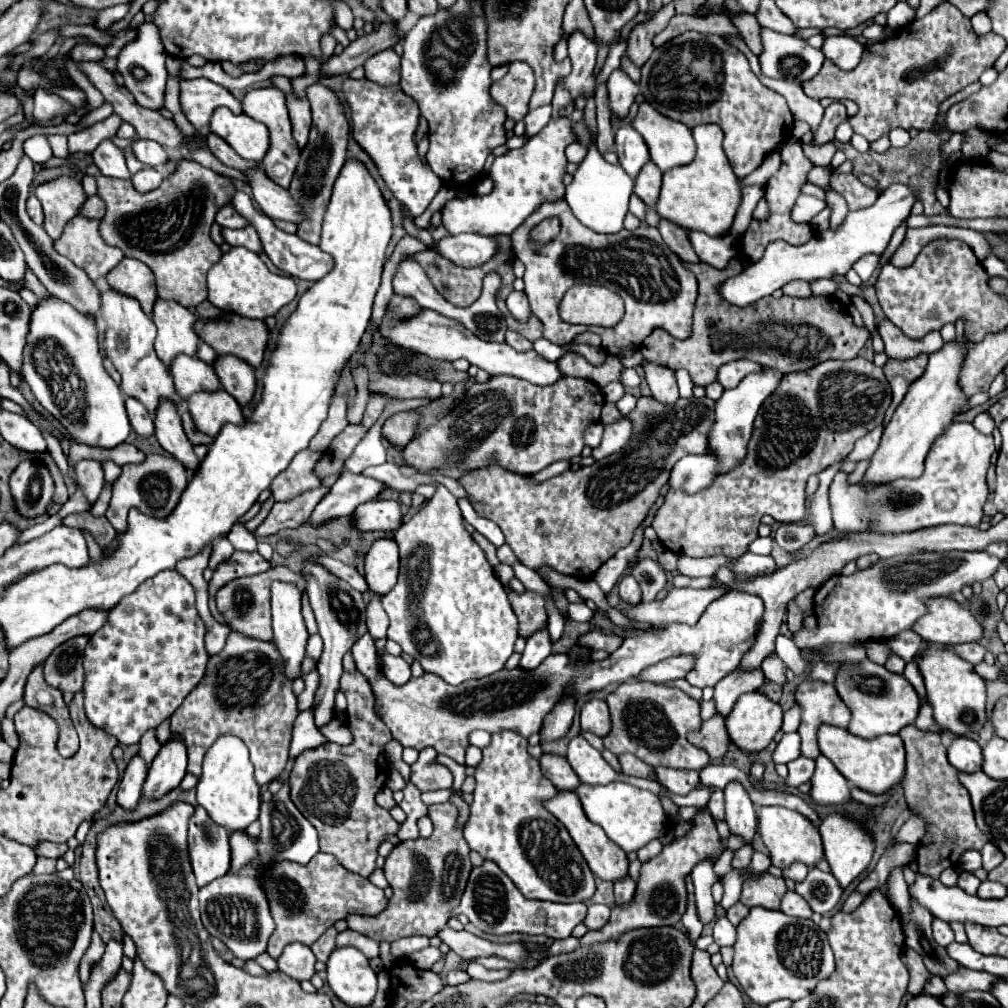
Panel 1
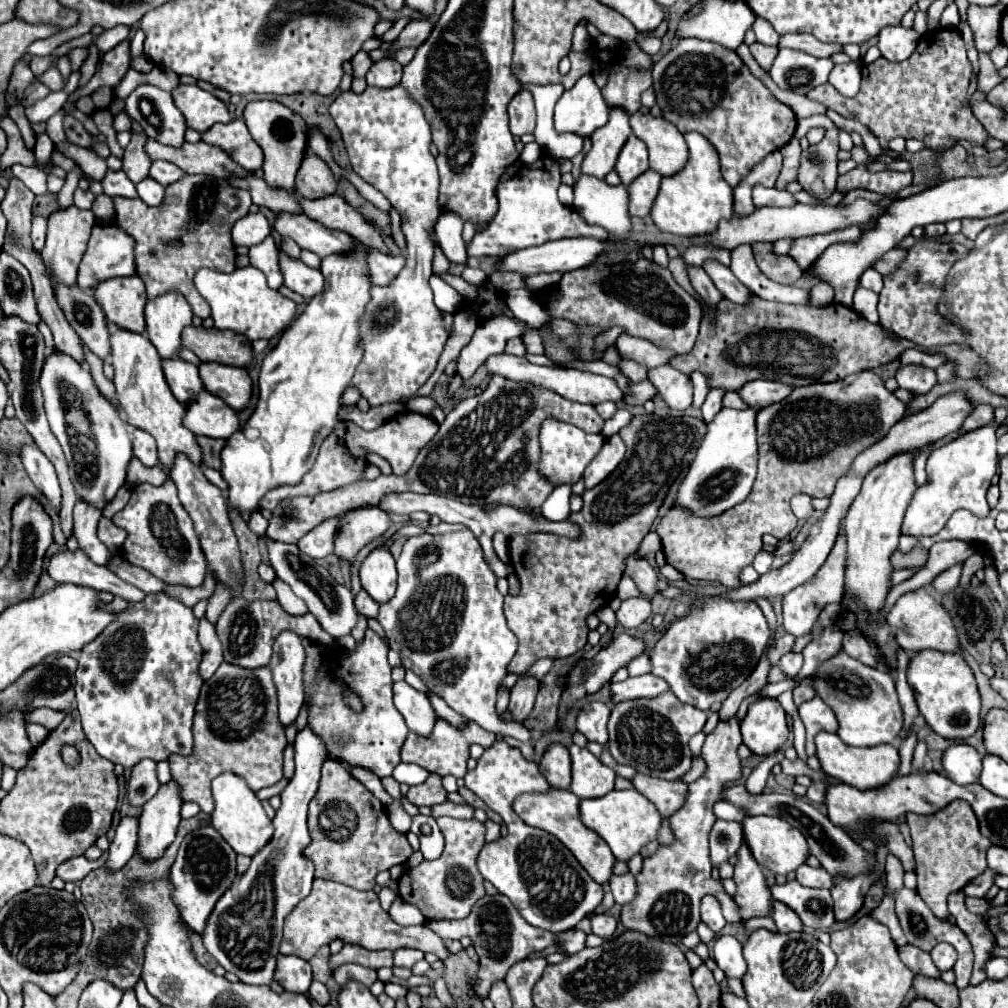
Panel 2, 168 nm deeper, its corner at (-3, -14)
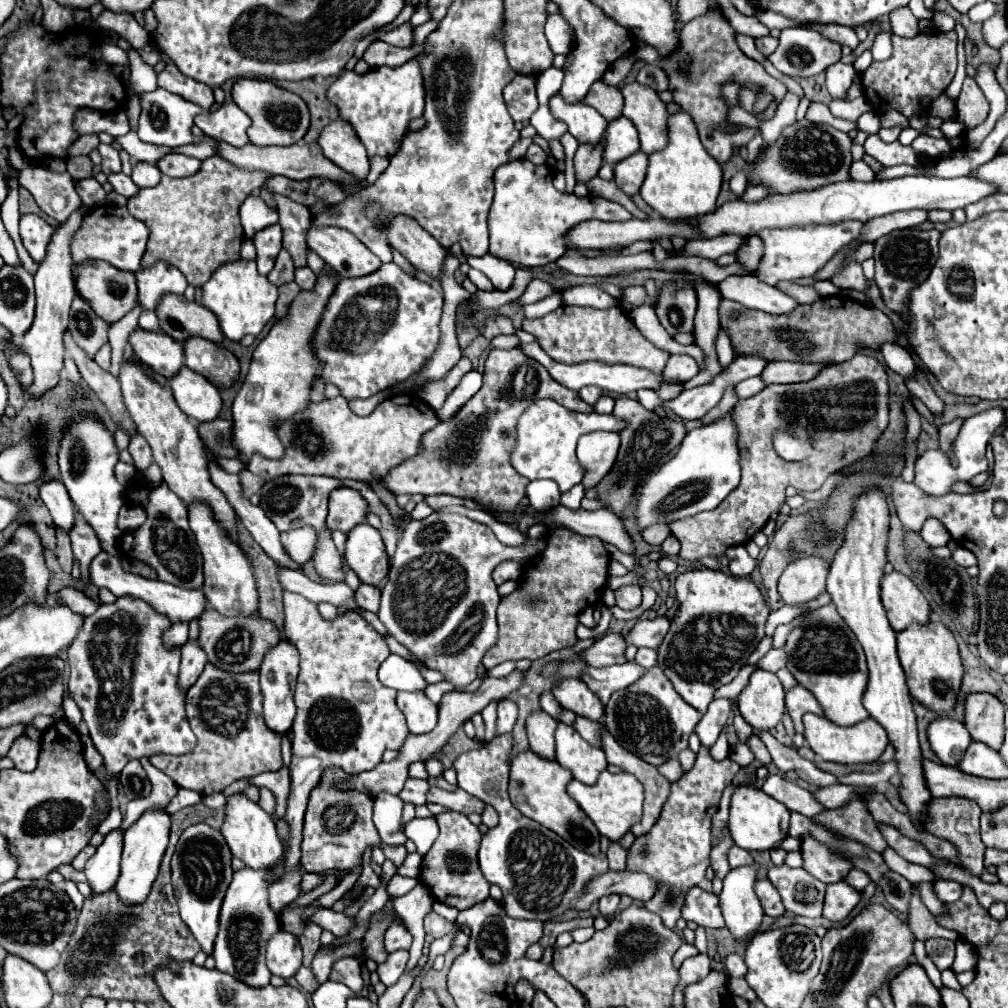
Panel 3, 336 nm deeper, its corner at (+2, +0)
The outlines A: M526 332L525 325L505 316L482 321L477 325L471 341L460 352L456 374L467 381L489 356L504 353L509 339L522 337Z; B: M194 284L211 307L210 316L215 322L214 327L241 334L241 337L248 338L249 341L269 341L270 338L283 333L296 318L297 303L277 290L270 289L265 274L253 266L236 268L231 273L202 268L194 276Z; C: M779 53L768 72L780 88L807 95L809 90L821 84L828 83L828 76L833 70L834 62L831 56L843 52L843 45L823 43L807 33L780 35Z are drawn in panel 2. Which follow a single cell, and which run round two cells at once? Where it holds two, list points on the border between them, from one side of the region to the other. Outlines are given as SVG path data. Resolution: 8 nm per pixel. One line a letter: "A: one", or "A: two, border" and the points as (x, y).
A: one
B: one
C: two, border (778, 48), (786, 46), (816, 56), (828, 57)

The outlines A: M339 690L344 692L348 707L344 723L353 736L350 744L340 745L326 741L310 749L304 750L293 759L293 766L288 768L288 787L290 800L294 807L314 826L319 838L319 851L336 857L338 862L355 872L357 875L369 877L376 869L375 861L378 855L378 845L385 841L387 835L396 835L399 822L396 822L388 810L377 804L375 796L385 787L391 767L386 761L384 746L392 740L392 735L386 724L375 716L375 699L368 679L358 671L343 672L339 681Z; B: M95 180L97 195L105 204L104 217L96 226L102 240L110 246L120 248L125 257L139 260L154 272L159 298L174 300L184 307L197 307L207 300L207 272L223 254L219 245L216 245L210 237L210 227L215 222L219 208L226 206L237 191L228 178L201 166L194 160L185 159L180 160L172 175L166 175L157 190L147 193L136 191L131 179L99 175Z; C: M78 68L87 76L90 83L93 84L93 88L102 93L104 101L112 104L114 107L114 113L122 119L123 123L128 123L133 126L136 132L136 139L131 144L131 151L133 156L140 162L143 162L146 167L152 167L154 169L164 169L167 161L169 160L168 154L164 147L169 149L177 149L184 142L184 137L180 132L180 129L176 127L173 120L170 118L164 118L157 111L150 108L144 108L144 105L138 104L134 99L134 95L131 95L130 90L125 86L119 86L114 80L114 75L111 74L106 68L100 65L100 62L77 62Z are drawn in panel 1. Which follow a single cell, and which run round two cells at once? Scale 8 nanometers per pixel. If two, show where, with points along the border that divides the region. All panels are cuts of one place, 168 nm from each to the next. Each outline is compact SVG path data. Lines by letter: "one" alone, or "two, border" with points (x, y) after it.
A: one
B: one
C: two, border (136, 138), (151, 139), (157, 141), (163, 147)

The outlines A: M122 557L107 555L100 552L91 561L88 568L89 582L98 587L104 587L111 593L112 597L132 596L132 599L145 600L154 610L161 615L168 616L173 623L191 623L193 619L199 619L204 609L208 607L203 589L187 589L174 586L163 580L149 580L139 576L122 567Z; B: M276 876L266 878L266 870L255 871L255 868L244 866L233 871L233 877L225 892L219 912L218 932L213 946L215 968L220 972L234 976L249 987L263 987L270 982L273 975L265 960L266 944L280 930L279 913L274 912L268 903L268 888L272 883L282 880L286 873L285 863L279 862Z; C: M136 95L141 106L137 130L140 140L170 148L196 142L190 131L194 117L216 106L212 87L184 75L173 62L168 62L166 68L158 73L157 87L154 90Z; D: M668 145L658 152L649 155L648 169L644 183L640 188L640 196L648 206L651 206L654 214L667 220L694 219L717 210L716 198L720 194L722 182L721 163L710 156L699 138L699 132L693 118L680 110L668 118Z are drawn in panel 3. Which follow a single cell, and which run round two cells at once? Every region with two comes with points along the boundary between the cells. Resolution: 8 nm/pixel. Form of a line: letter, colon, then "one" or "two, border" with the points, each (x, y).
A: one
B: one
C: two, border (157, 87), (159, 86), (181, 95), (185, 99), (197, 104), (203, 110)
D: one

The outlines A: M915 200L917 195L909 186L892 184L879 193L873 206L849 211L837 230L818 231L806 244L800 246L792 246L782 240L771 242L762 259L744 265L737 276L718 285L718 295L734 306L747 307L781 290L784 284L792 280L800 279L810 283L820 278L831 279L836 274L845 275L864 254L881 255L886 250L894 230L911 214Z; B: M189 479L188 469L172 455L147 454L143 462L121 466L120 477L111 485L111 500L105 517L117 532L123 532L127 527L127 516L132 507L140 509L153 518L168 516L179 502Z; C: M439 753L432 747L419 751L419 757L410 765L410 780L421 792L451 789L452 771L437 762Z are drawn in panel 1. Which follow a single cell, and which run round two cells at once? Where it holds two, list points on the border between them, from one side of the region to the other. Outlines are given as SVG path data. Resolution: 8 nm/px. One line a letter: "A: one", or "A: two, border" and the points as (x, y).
A: one
B: one
C: one

